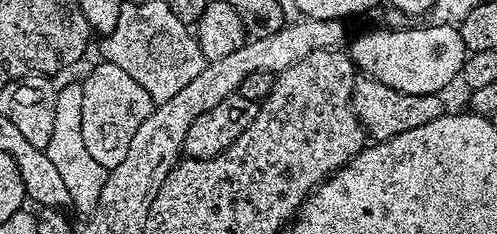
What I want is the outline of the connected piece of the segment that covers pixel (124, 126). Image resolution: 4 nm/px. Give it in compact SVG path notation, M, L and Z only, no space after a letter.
M104 61L98 64L90 69L86 79L80 80L83 89L83 145L87 145L87 153L91 153L99 165L111 169L127 157L127 148L131 146L135 132L143 121L147 121L155 102L126 70Z

